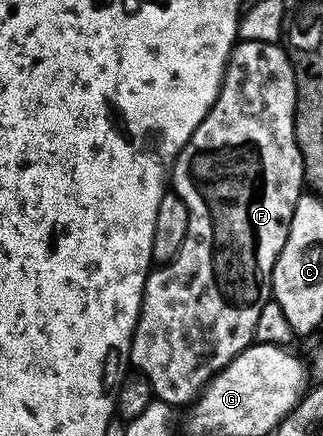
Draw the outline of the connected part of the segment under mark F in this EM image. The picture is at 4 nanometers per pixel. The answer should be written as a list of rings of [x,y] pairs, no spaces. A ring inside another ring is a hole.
[[[242,40],[236,42],[235,48],[225,69],[225,77],[221,85],[221,93],[217,93],[217,101],[213,101],[213,109],[205,113],[205,121],[193,129],[193,137],[181,149],[171,167],[170,186],[176,195],[185,201],[185,209],[189,209],[189,229],[185,233],[185,241],[181,241],[181,249],[166,266],[159,265],[152,270],[147,277],[143,304],[139,320],[133,333],[131,342],[130,366],[135,367],[140,376],[147,380],[151,387],[151,394],[156,400],[163,403],[184,403],[190,405],[198,399],[207,383],[237,353],[241,353],[255,339],[257,329],[257,317],[265,305],[272,302],[271,278],[273,277],[273,265],[281,253],[281,245],[285,245],[285,237],[289,237],[289,221],[293,221],[293,209],[297,205],[300,195],[304,194],[303,162],[301,153],[297,149],[297,137],[295,136],[295,102],[297,101],[297,85],[293,77],[293,65],[289,61],[286,50],[278,42],[266,43],[265,41]]]

